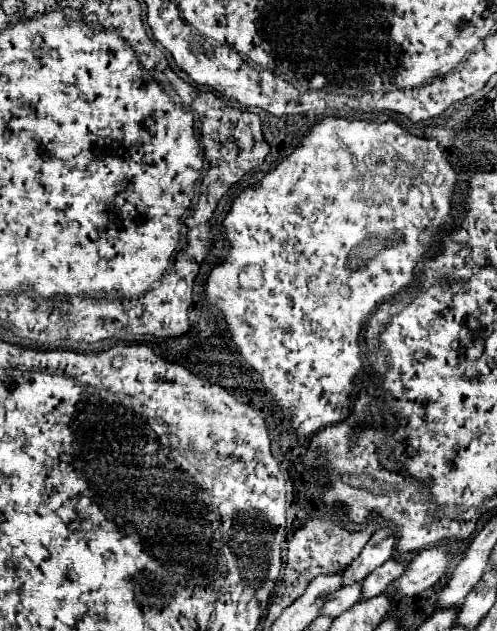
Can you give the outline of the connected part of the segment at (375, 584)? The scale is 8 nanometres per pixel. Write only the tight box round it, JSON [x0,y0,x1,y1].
[360,559,406,601]

